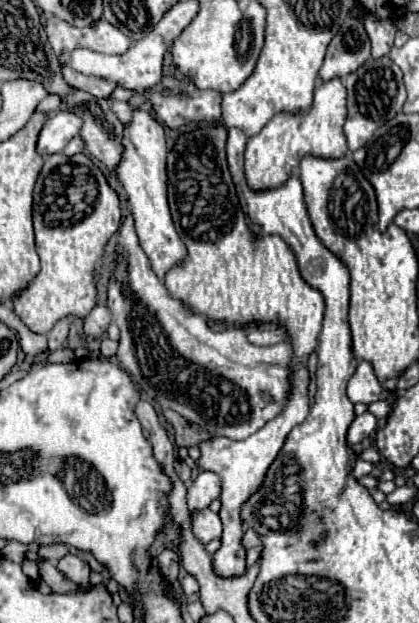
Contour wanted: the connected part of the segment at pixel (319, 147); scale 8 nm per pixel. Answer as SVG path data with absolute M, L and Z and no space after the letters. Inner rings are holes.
M330 80L318 84L314 90L314 104L308 114L276 114L260 134L246 142L244 150L244 174L252 190L270 190L282 186L298 168L304 156L314 158L344 158L348 154L346 136L342 134L342 122L346 120L346 88L342 80Z

